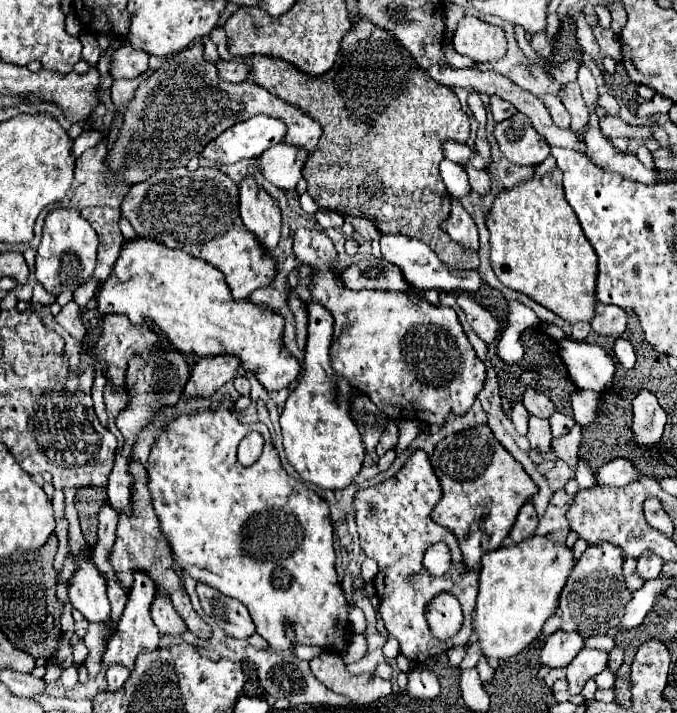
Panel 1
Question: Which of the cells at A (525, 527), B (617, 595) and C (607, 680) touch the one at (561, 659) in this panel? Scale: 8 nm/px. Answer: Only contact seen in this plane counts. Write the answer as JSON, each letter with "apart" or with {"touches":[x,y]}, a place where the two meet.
{"A":"apart","B":{"touches":[573,631]},"C":"apart"}

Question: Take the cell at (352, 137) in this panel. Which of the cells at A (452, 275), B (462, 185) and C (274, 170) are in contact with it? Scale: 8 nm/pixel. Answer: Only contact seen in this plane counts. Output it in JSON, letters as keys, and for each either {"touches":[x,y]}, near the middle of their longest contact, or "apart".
{"A":{"touches":[432,250]},"B":{"touches":[442,179]},"C":{"touches":[303,165]}}

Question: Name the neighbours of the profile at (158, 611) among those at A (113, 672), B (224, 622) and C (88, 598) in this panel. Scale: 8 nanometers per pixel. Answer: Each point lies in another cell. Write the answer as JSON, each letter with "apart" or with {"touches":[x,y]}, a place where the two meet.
{"A":"apart","B":"apart","C":"apart"}

